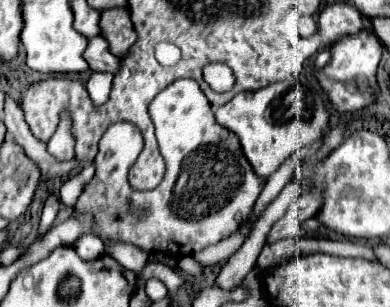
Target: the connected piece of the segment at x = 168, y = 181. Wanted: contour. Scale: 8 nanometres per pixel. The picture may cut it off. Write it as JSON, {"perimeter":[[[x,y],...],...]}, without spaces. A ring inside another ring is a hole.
{"perimeter":[[[176,80],[160,92],[152,100],[152,122],[156,126],[160,154],[166,162],[164,180],[154,190],[138,192],[130,188],[128,170],[136,162],[136,142],[140,142],[140,130],[130,122],[116,122],[104,132],[100,140],[100,150],[94,160],[96,174],[80,194],[74,206],[74,214],[92,212],[96,220],[94,234],[100,238],[130,242],[146,252],[190,256],[228,238],[250,218],[254,204],[264,188],[264,180],[252,172],[252,166],[242,152],[240,140],[230,130],[216,124],[210,102],[194,80]]]}

